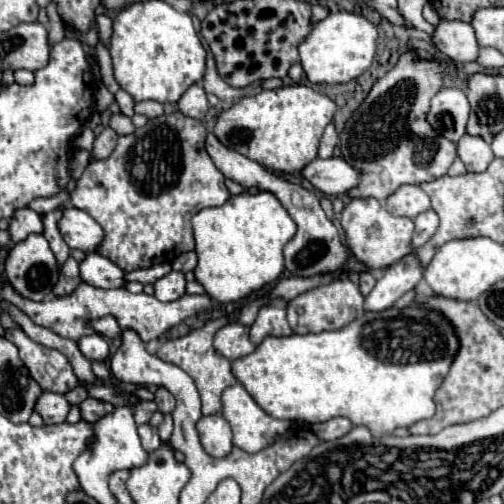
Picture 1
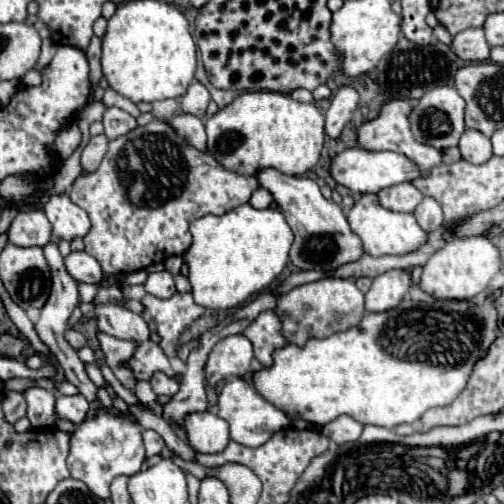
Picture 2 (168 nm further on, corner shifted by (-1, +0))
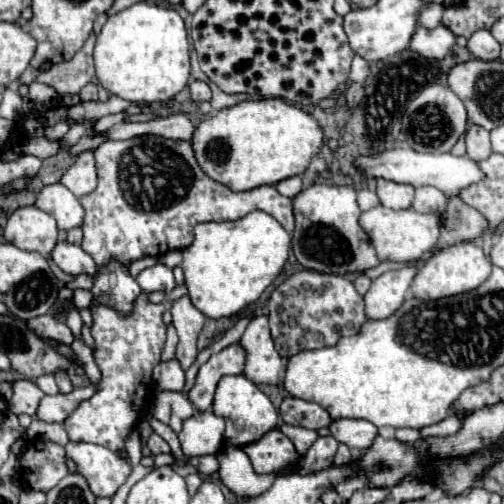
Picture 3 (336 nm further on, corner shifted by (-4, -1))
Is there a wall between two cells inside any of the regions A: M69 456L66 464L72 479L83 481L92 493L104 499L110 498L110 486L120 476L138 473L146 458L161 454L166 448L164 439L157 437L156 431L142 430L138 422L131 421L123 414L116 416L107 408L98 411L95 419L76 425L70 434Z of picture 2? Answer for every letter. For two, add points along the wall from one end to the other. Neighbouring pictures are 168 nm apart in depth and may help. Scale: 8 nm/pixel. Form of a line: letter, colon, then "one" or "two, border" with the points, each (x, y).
A: two, border (142, 430), (141, 439), (146, 457)

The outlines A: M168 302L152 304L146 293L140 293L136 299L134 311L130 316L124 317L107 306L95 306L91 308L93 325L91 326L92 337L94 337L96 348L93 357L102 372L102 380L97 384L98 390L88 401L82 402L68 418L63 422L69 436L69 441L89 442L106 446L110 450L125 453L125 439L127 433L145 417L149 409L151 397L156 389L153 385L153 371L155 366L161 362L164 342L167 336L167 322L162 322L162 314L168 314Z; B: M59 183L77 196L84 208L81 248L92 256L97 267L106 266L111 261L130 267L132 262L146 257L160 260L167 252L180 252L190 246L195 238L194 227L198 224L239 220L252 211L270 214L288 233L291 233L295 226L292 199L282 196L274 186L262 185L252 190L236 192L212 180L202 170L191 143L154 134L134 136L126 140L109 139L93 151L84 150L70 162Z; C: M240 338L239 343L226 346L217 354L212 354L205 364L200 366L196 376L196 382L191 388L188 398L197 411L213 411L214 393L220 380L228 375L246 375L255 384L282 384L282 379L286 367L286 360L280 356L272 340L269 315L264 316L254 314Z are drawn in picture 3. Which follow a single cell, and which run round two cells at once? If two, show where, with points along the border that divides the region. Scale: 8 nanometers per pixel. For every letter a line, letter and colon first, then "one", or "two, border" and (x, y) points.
A: one
B: two, border (93, 150), (96, 185), (94, 189), (79, 198)
C: two, border (239, 342), (246, 355), (243, 373)

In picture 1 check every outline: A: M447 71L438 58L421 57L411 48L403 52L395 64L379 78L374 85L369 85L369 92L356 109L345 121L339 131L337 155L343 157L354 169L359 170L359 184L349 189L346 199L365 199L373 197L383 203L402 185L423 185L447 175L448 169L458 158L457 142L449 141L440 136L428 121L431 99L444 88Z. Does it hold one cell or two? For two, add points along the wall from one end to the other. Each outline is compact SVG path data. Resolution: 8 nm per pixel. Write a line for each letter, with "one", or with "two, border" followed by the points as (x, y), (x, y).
A: one

